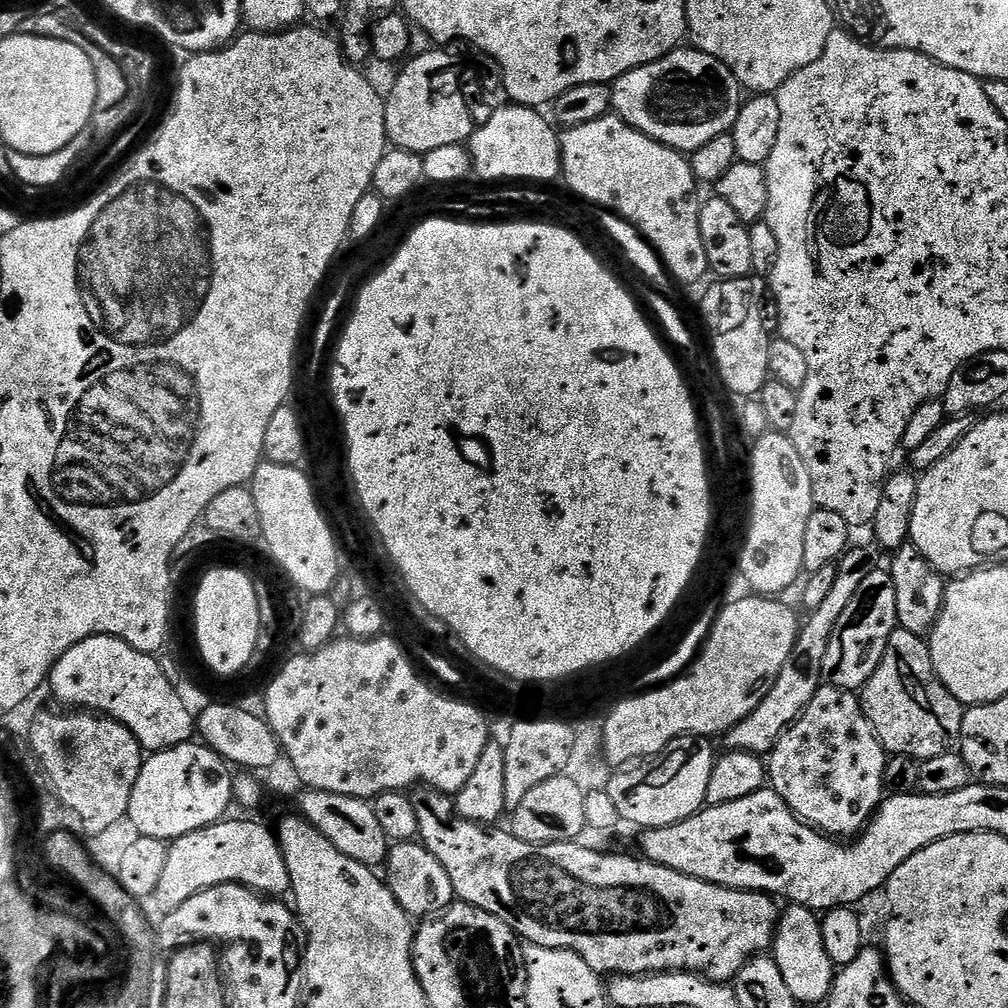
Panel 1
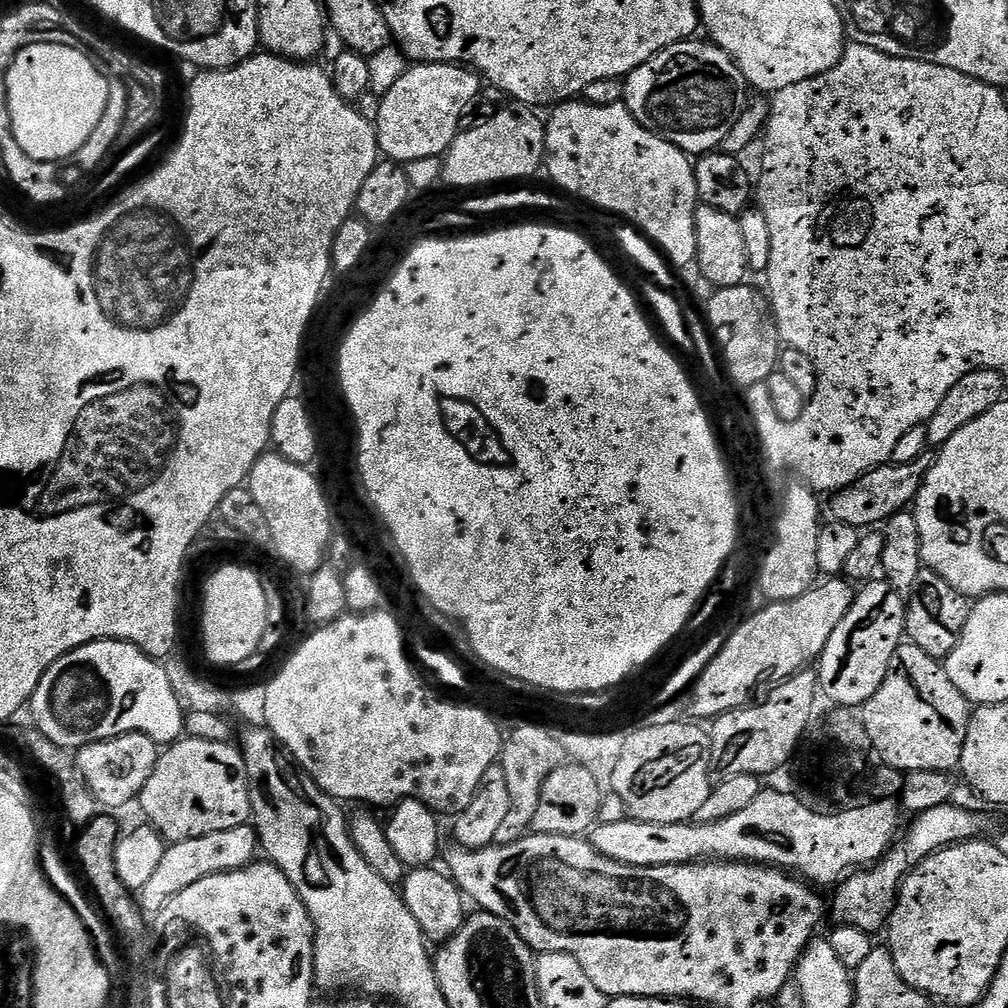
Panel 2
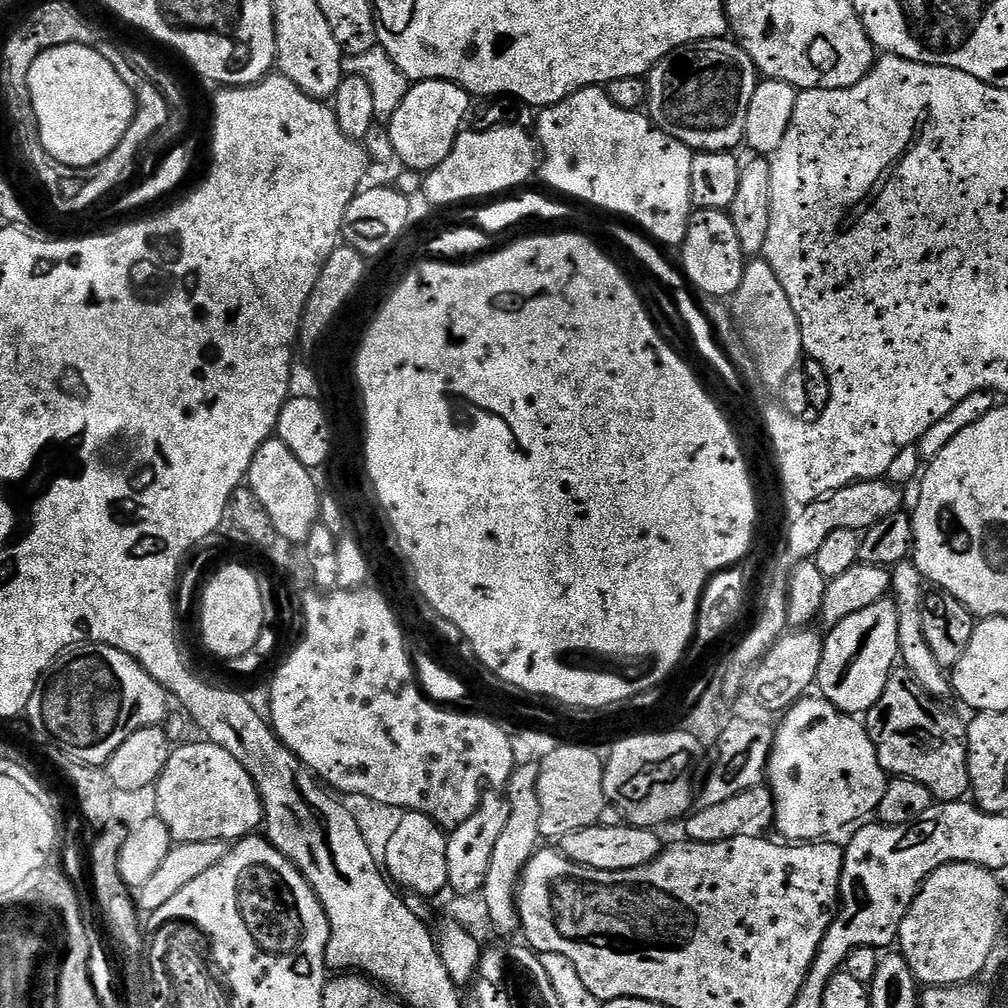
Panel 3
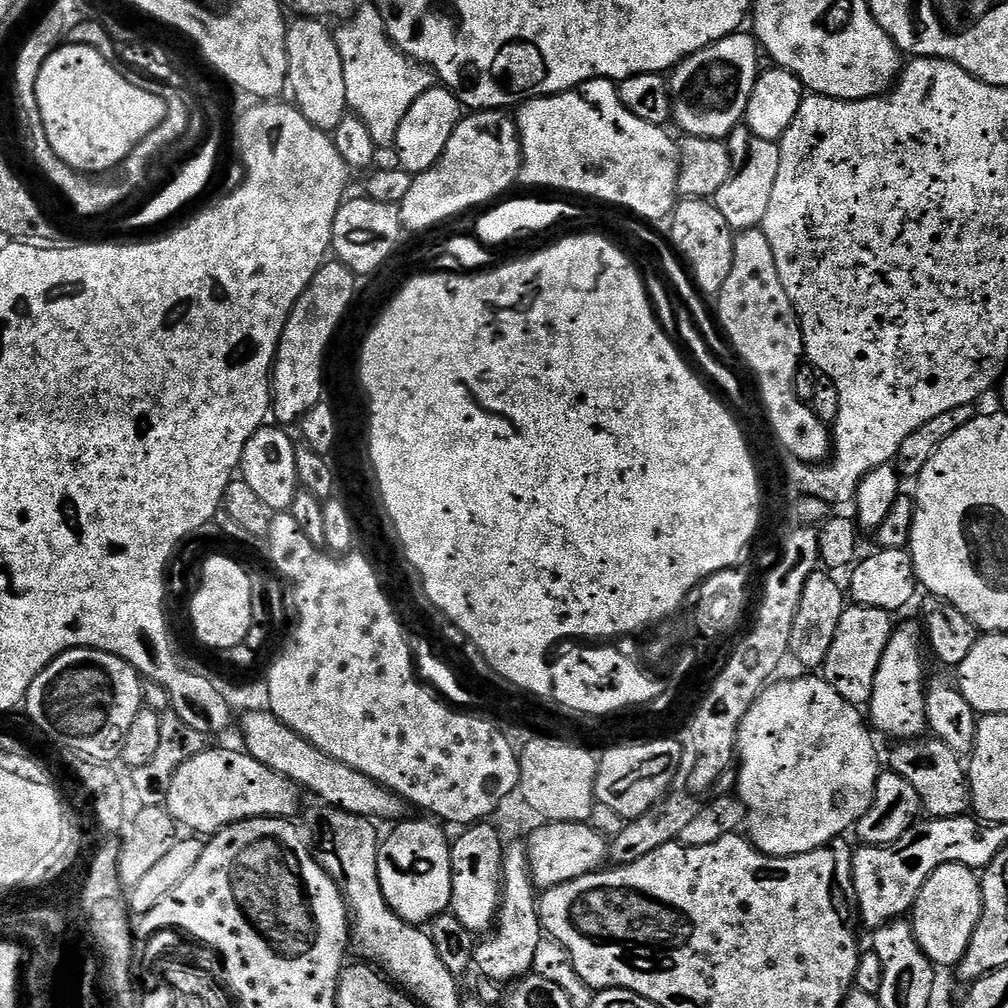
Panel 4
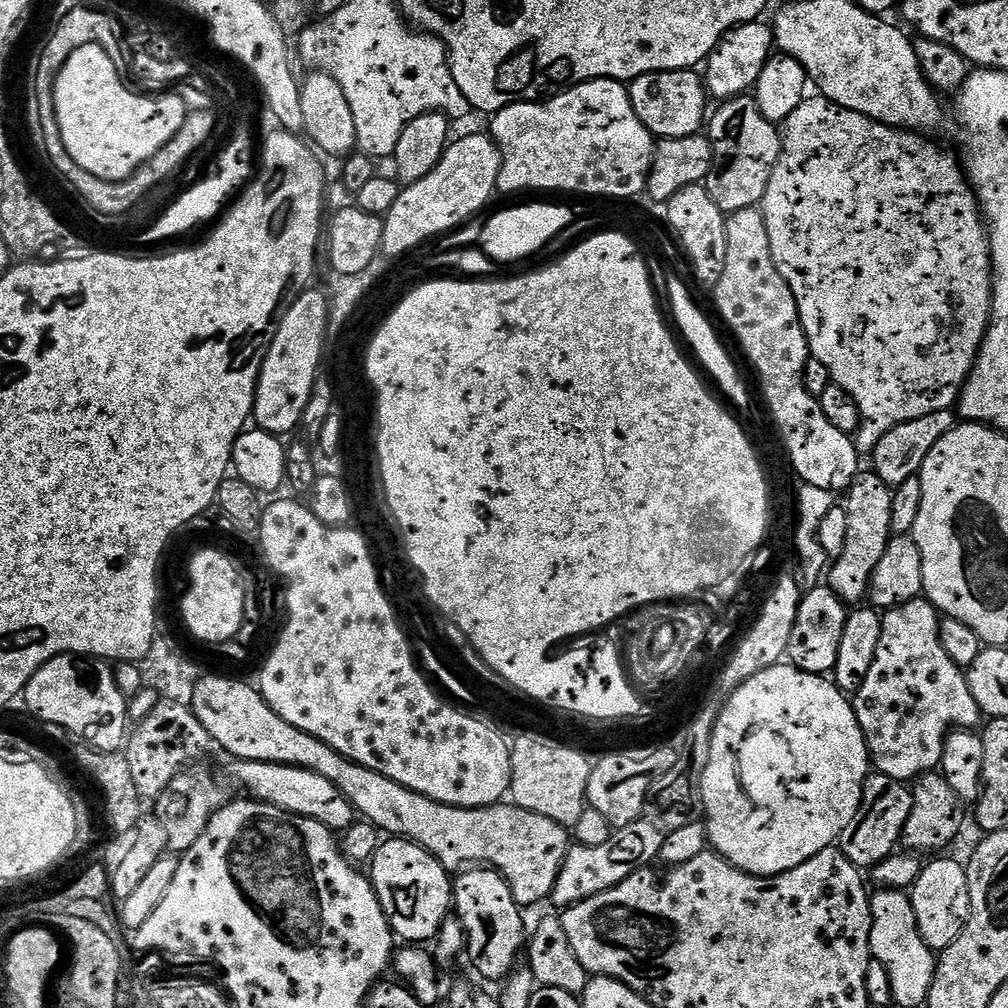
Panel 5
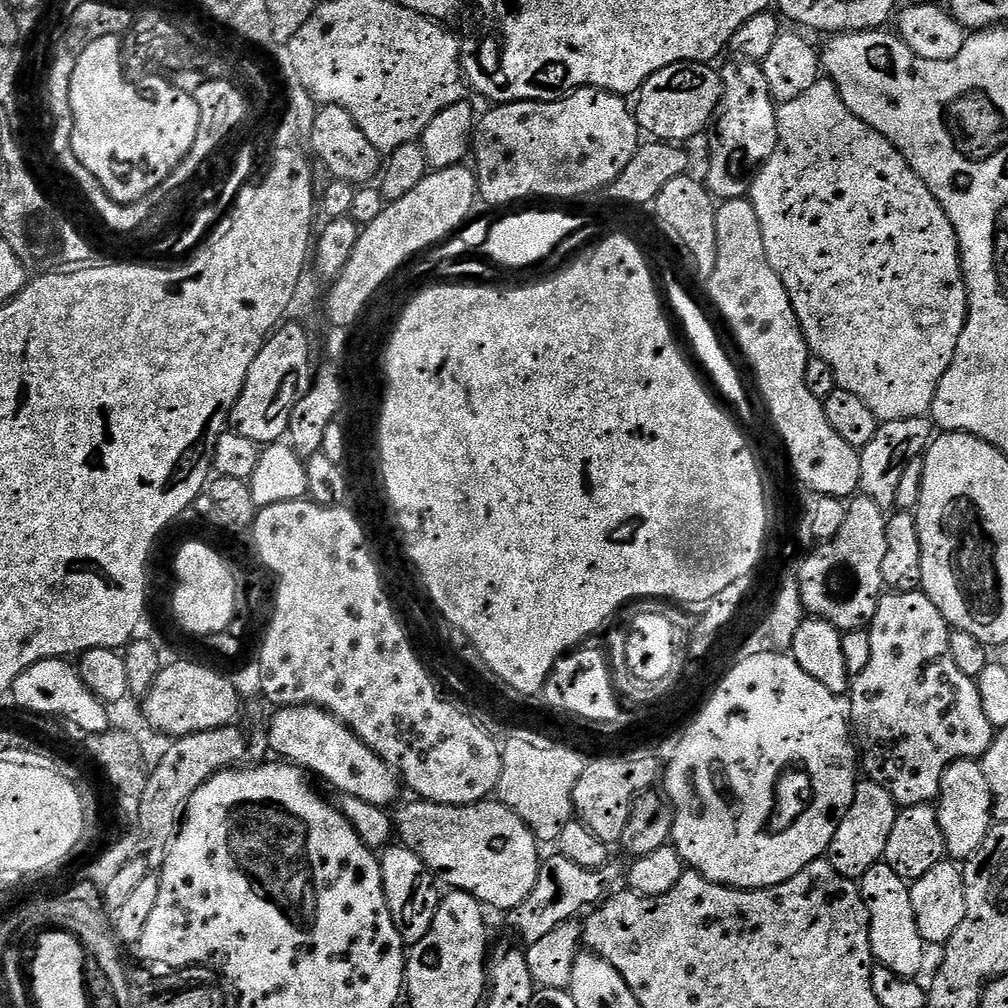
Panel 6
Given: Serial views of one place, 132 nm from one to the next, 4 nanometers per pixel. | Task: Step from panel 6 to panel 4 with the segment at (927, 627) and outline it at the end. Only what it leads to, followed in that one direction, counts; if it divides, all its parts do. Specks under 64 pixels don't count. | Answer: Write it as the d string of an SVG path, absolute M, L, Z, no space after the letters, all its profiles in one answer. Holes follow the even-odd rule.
M912 620L906 621L905 624L897 623L892 629L891 638L886 642L886 650L882 650L878 674L874 674L874 690L872 699L866 705L866 712L869 712L867 715L870 717L871 727L877 733L880 731L893 736L893 741L896 742L919 740L928 728L926 718L928 688L926 683L924 684L925 644L926 633L917 621L916 624Z

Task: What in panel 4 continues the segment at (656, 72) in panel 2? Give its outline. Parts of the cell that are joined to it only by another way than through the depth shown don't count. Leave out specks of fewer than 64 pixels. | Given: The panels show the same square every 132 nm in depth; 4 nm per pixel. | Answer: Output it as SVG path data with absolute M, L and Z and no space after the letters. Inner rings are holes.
M741 30L687 56L671 69L667 85L672 93L672 120L684 136L724 140L741 127L750 94L754 94L754 82L762 68L756 52L755 35Z

